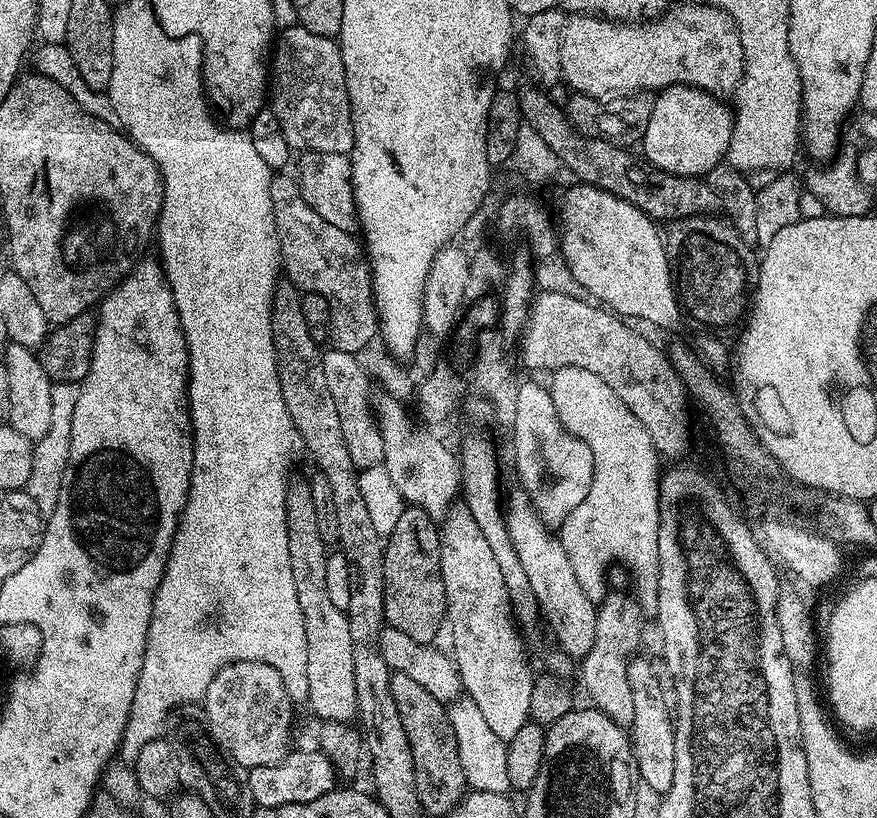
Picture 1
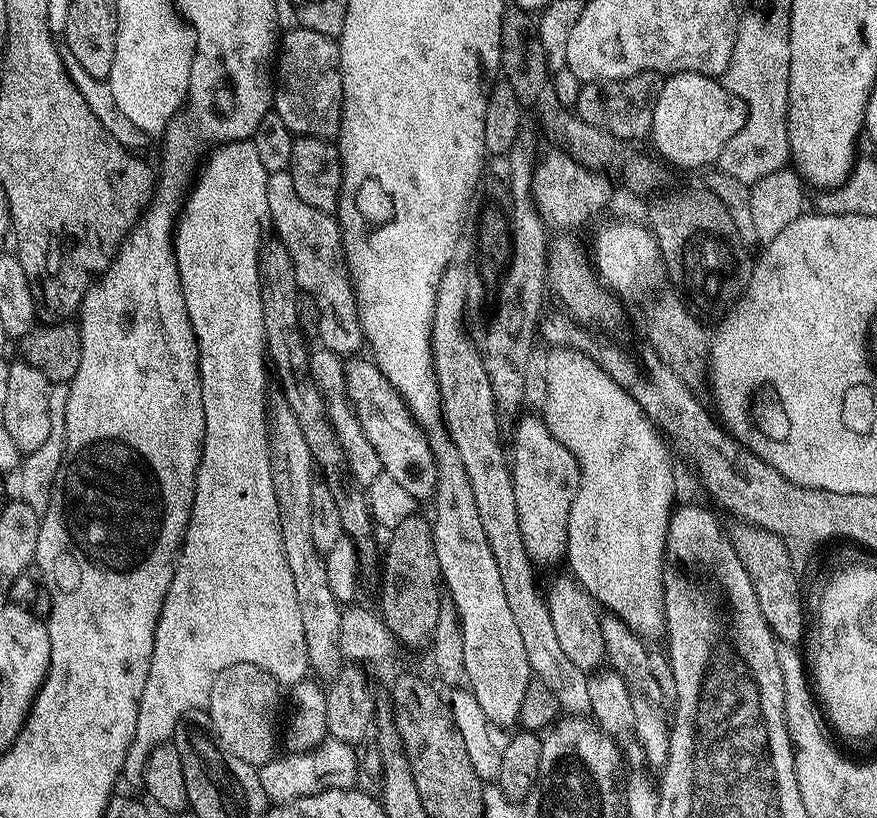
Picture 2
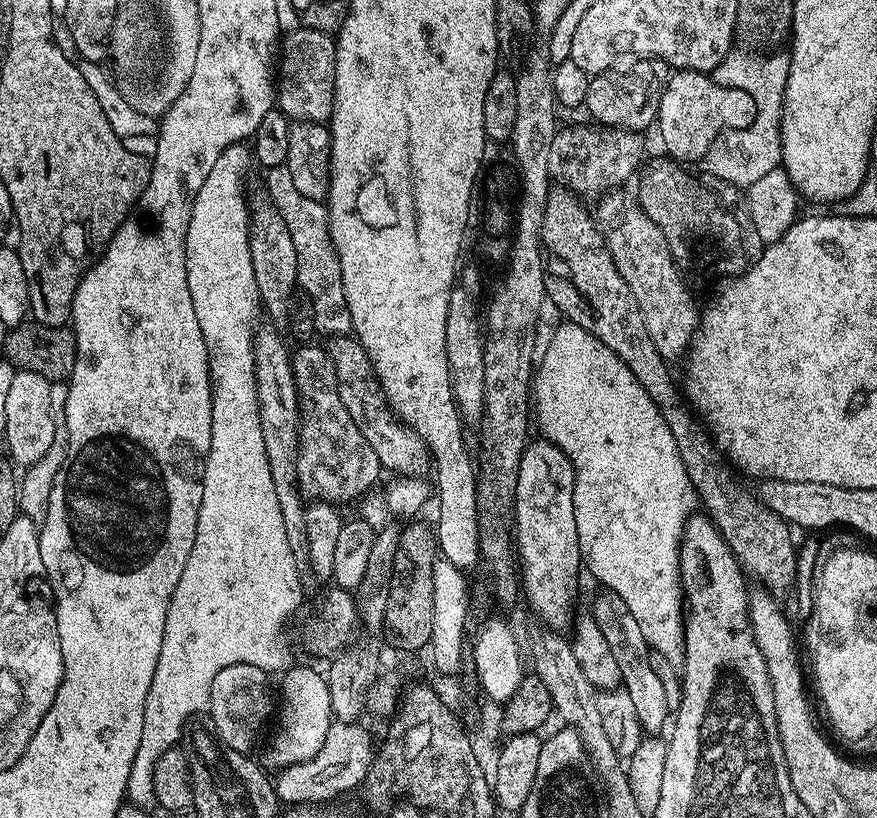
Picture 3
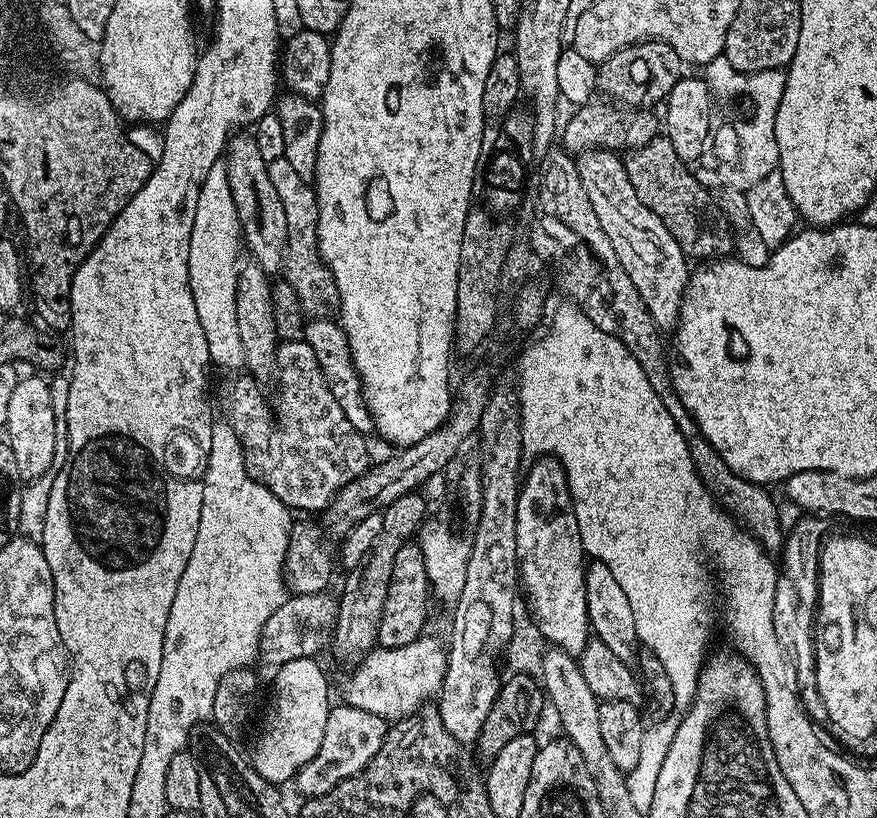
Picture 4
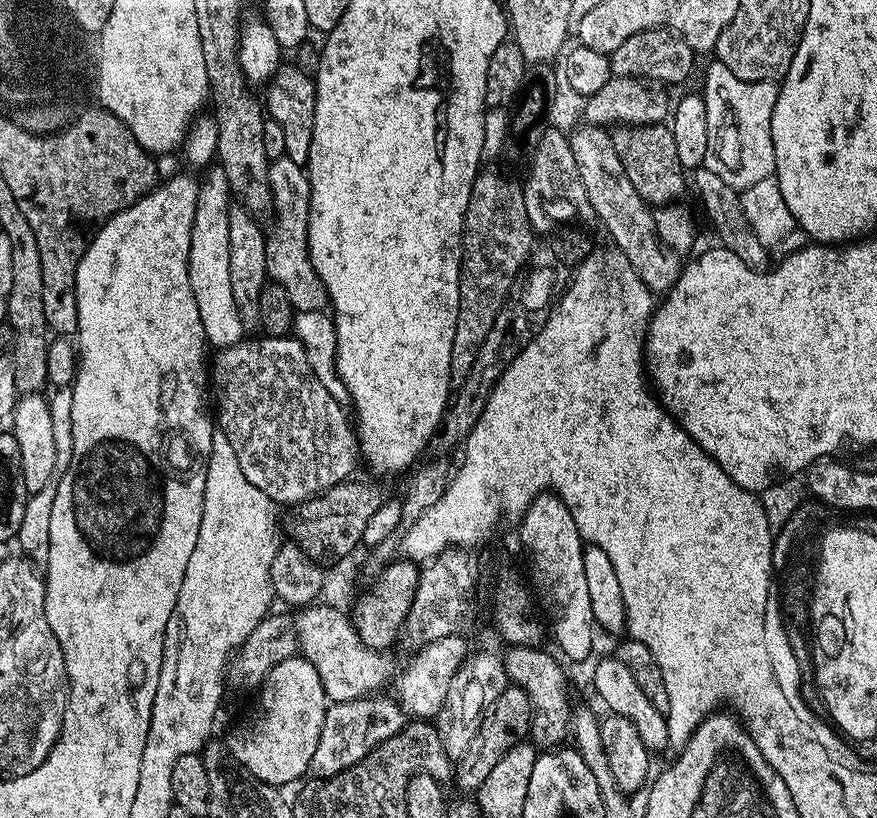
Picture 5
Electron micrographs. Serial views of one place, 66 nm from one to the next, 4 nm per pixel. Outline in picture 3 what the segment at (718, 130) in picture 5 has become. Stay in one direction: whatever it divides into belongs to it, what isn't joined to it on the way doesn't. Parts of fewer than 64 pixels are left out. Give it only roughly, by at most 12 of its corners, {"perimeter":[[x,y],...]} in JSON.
{"perimeter":[[733,50],[711,72],[756,103],[702,161],[746,190],[781,167],[791,59]]}

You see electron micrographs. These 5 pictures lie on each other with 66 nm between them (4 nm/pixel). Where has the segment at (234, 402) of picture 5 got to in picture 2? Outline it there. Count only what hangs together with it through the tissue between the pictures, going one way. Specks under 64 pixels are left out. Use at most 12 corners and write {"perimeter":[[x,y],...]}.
{"perimeter":[[317,347],[306,372],[360,486],[382,474],[344,390],[345,361]]}

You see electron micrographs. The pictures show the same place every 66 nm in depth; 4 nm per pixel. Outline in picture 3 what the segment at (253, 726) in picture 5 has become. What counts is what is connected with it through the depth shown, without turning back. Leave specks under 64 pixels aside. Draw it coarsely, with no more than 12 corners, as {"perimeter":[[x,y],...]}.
{"perimeter":[[292,668],[268,744],[276,770],[322,750],[334,722],[323,671]]}

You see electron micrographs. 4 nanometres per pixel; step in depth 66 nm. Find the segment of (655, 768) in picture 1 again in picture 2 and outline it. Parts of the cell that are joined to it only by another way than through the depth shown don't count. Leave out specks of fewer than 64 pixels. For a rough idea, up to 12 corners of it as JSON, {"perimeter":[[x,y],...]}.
{"perimeter":[[601,615],[604,655],[626,682],[635,743],[657,770],[670,750],[670,708],[649,645]]}

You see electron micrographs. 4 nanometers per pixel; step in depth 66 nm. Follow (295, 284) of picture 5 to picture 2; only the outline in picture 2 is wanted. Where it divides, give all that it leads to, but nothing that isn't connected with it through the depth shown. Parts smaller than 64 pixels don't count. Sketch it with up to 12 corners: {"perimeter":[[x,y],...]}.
{"perimeter":[[268,177],[268,215],[311,297],[319,343],[365,343],[344,241],[329,213]]}

